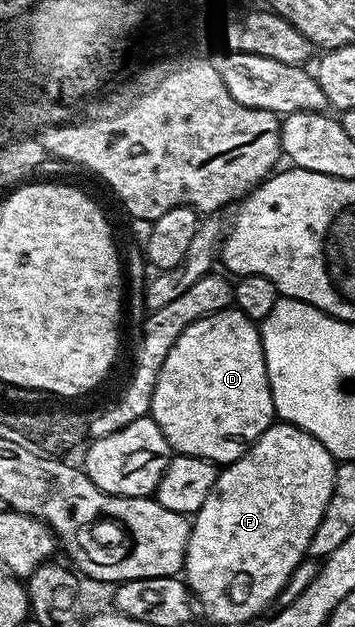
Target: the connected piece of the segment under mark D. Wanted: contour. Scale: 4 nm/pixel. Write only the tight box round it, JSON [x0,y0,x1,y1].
[149,309,275,465]

